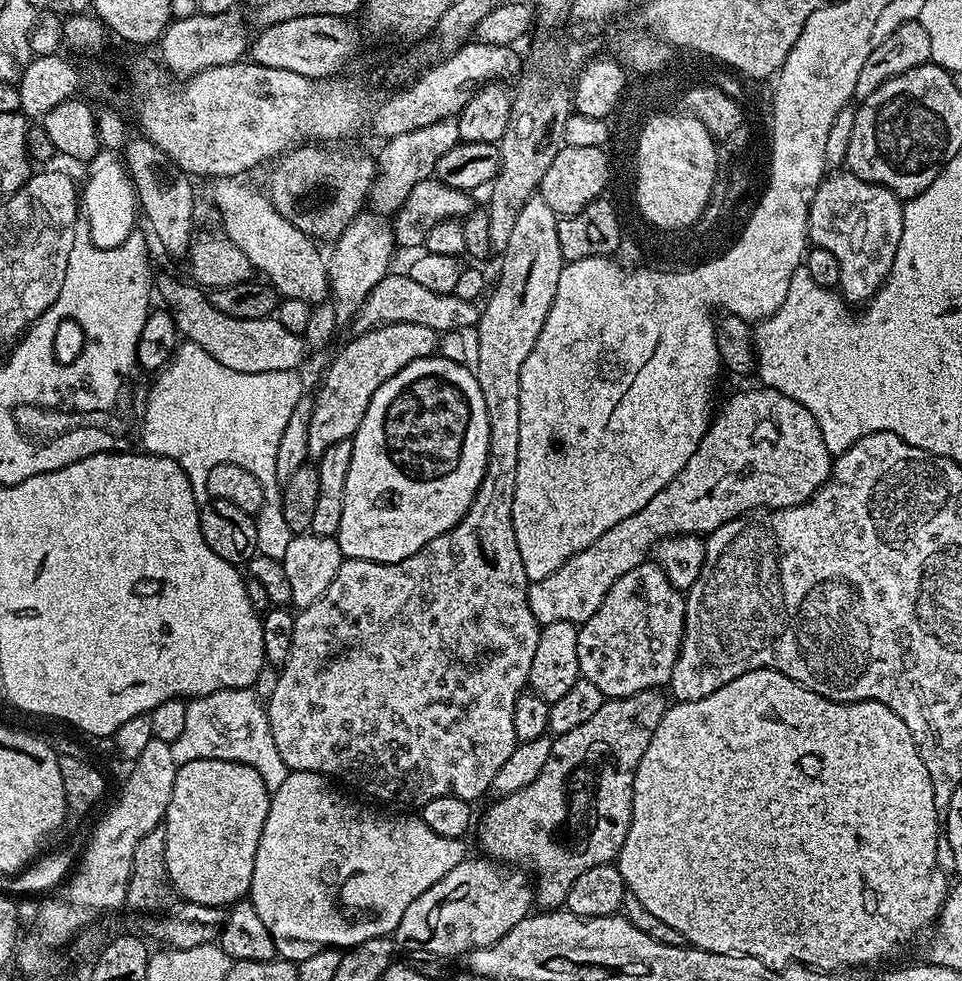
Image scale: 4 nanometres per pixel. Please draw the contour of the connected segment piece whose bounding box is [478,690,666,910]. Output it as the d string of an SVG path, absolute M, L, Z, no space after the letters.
M653 690L650 692L639 692L633 696L605 699L604 704L592 718L587 719L586 722L582 722L580 726L574 726L572 730L564 735L557 735L552 740L550 758L546 758L546 766L538 774L538 778L534 778L532 782L526 786L522 786L520 790L514 790L496 798L496 801L485 810L484 817L481 820L479 817L480 848L484 851L481 853L493 861L515 866L519 871L531 877L534 881L534 900L537 905L541 904L539 906L541 909L559 909L567 901L570 894L570 886L574 886L574 878L578 878L578 874L586 874L586 870L590 870L590 866L611 864L619 857L620 847L622 846L622 842L626 842L626 834L630 830L630 822L632 821L632 787L634 786L636 767L642 758L642 754L646 754L646 746L650 744L650 738L654 734L658 722L662 720L662 714L666 707L666 701L660 695L661 693L659 691Z

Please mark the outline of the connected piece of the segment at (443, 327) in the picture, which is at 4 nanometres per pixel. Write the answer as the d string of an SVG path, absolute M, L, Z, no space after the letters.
M390 272L369 292L369 296L352 320L352 327L354 326L353 331L358 334L383 324L421 325L435 332L445 332L464 330L466 326L475 327L479 319L479 307L473 301L461 300L453 293L440 295L414 282L407 273Z

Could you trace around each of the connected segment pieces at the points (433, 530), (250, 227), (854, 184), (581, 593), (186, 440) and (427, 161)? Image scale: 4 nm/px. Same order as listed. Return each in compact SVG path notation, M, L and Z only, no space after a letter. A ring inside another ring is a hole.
M433 354L423 359L411 361L402 370L391 376L382 386L378 386L376 393L370 398L368 408L364 412L362 422L358 426L356 435L352 437L352 457L350 470L346 474L346 490L342 502L340 524L336 528L335 543L340 543L341 557L349 560L369 560L379 564L393 564L410 558L426 542L446 534L468 512L476 498L476 491L484 477L486 462L488 461L488 446L490 440L490 426L486 418L486 402L482 402L482 390L478 390L475 371L471 367L450 362L446 357Z
M217 176L211 181L208 196L220 211L223 235L250 258L257 273L265 272L268 280L280 294L294 294L295 299L305 300L316 306L329 295L328 265L320 257L317 241L292 225L263 191L255 192L243 179L234 176Z
M847 170L825 175L816 188L814 198L808 202L808 238L817 248L830 250L838 258L838 270L842 270L839 291L849 305L860 306L872 299L879 288L884 285L890 274L894 254L904 229L904 204L880 184L871 184Z
M755 387L725 402L724 409L721 412L719 409L709 423L702 442L698 442L698 450L690 454L686 466L682 466L679 474L665 488L658 490L658 494L638 510L638 514L630 514L630 518L622 518L618 526L610 526L598 542L571 556L562 567L554 570L554 574L529 583L528 605L537 624L570 622L579 626L586 623L598 606L602 606L610 586L614 586L626 570L634 570L634 566L645 563L656 545L668 536L710 534L718 530L718 526L740 516L773 508L793 508L812 499L831 476L834 463L832 452L826 450L822 430L818 430L818 422L814 422L814 414L778 390Z
M184 342L176 348L170 363L156 377L158 377L156 385L153 386L148 400L146 396L146 403L142 408L142 428L144 424L144 445L142 445L142 448L145 453L153 456L165 456L180 463L182 470L188 475L188 479L192 481L192 489L198 494L205 491L205 476L208 471L212 467L218 466L219 463L233 464L234 466L240 466L242 470L248 470L260 484L268 484L268 492L272 492L272 488L277 484L275 478L275 458L278 455L279 442L282 441L283 431L286 430L286 424L290 421L294 408L298 406L298 402L306 392L303 382L300 381L299 371L238 373L236 370L230 370L226 366L222 366L221 362L216 362L206 350L200 349L198 345Z
M455 119L439 120L430 126L410 130L410 134L387 137L376 158L378 168L371 190L368 190L369 205L380 214L395 215L409 196L410 190L420 180L429 179L434 173L438 159L458 142Z

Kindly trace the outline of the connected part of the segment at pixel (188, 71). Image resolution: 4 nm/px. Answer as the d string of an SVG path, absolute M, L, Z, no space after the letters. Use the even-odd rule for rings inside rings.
M235 11L218 15L202 15L197 12L190 18L173 19L158 42L158 49L167 68L179 78L193 76L214 66L230 65L243 59L250 38L246 36L244 24Z

